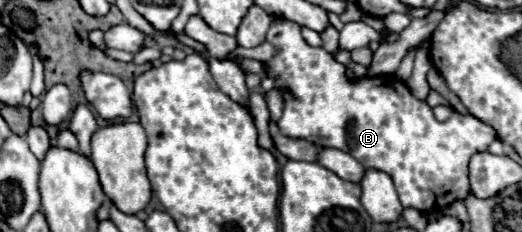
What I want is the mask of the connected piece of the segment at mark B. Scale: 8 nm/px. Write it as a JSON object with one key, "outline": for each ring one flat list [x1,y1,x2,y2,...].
{"outline":[[274,18,266,40,278,48,278,54,268,62,244,60,244,68,248,72,268,70,270,76,276,76,276,88,286,88,286,108,282,118,278,120,278,128,284,136,304,138,324,148,338,148,354,156,366,170,382,170,386,172,400,196,404,208,416,208,418,212,444,212,452,202,466,200,470,194,468,188,468,160,476,152,486,152,490,142,496,138,494,128,476,120,472,114,458,114,452,110,452,116,446,122,438,122,434,118,432,108,412,96,406,84,402,84,396,76,364,76,360,80,346,78,346,66,338,64,324,48,312,48,300,34,300,26,296,22]]}

